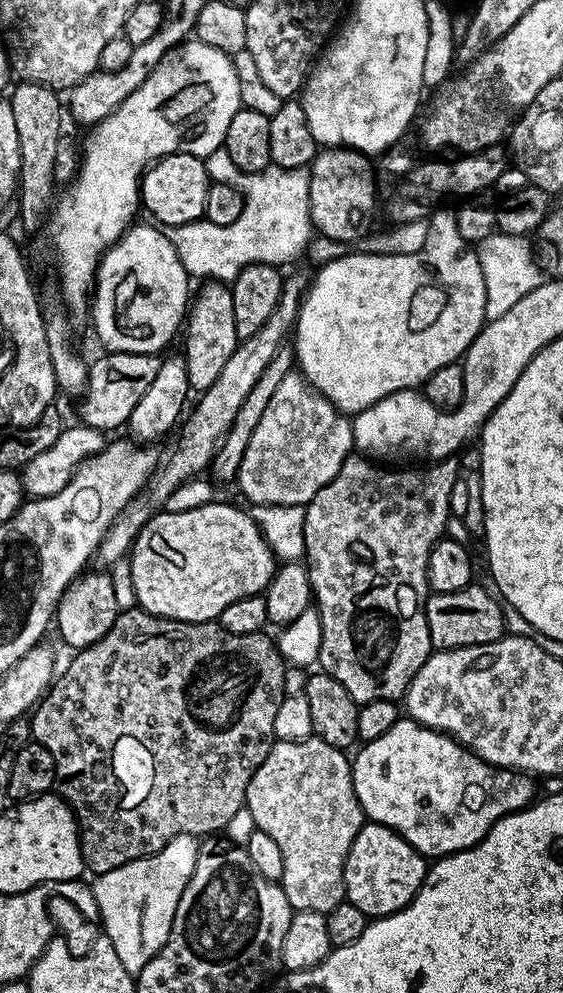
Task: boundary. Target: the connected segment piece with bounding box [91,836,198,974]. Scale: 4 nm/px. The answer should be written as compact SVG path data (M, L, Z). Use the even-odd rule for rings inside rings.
M179 836L152 856L132 860L126 866L95 877L96 884L91 885L91 890L96 899L96 912L104 919L103 935L110 938L118 959L128 972L139 974L167 942L174 910L196 869L196 844L193 837Z

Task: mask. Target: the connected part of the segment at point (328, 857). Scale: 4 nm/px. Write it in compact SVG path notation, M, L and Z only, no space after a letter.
M315 738L306 740L276 740L269 747L266 758L258 766L258 770L254 770L254 774L248 783L244 803L246 805L246 812L252 815L252 820L256 823L253 825L259 831L270 834L270 838L274 838L278 850L282 850L282 878L278 883L283 888L293 910L297 912L323 912L327 914L330 910L334 910L334 906L345 903L344 867L346 866L346 858L350 854L350 846L354 842L354 838L360 833L361 828L366 823L366 817L352 789L349 757L341 749L330 746L324 740L317 740Z

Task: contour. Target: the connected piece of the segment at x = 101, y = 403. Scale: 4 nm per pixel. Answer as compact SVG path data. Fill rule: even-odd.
M108 352L103 355L98 357L96 361L94 359L91 361L88 370L88 384L82 393L84 405L81 406L80 412L84 415L83 423L89 428L109 430L108 428L121 427L123 429L132 413L134 413L134 408L139 399L146 394L146 390L154 381L162 360L156 354L134 354L133 352Z

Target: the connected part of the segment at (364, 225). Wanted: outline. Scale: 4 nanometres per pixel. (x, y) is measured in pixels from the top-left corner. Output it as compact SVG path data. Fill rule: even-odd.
M324 148L317 151L310 165L310 210L317 233L340 244L352 244L369 235L368 227L376 216L376 176L367 155L352 148Z

